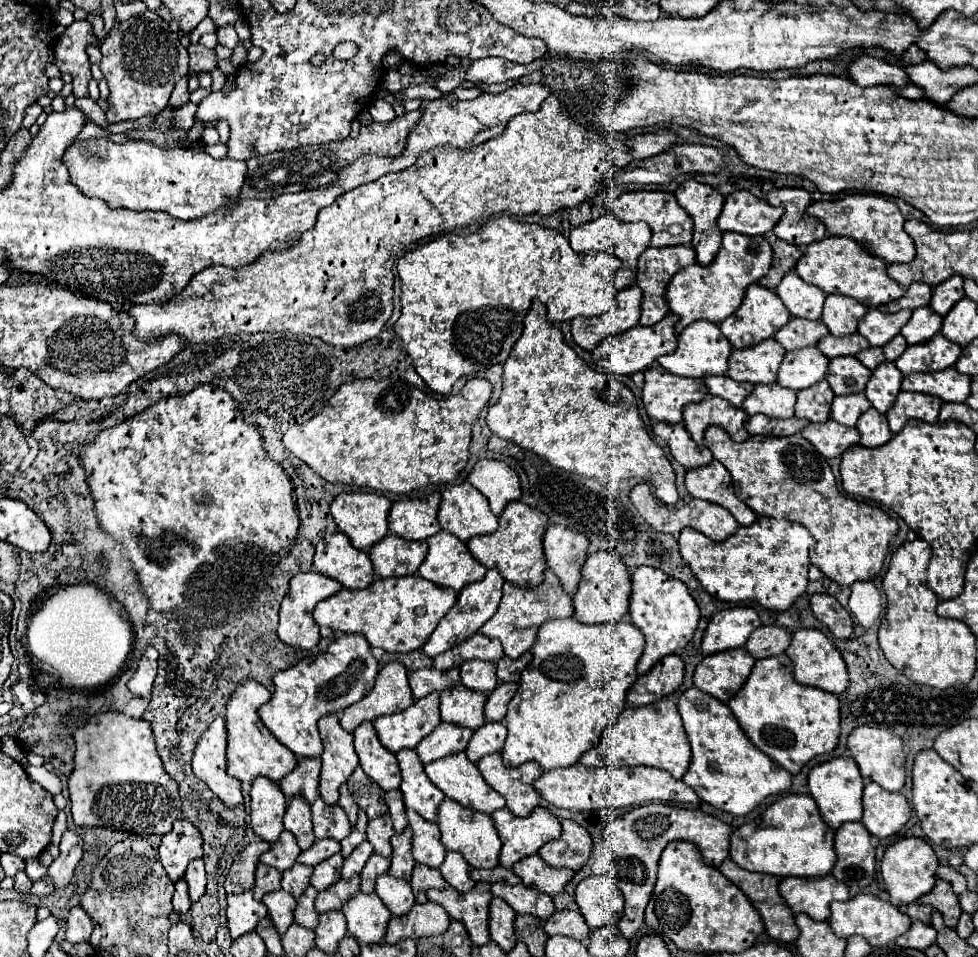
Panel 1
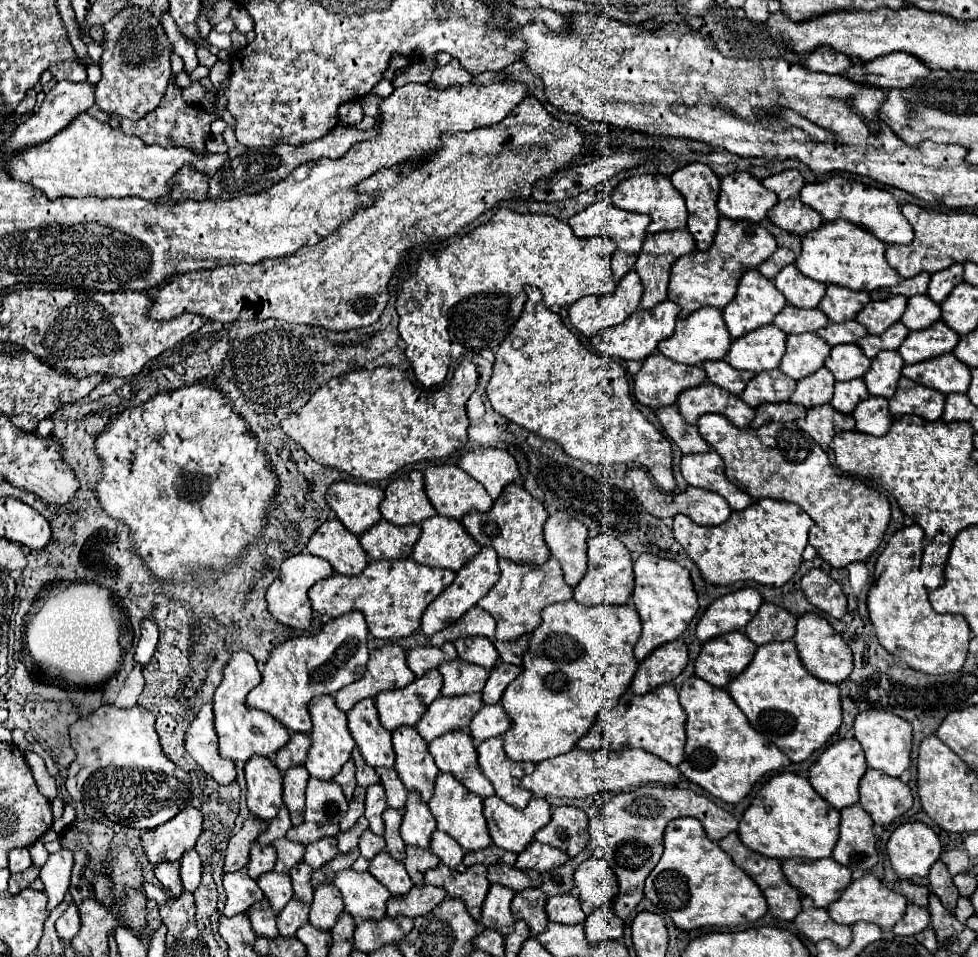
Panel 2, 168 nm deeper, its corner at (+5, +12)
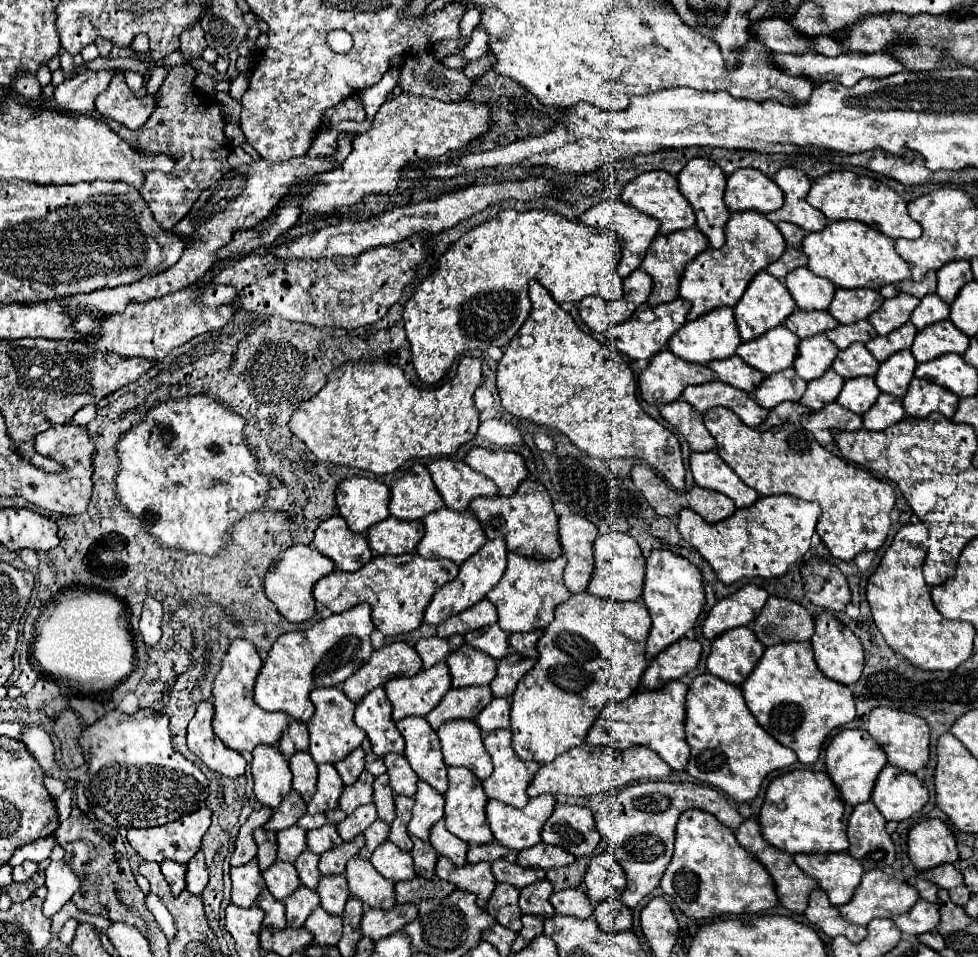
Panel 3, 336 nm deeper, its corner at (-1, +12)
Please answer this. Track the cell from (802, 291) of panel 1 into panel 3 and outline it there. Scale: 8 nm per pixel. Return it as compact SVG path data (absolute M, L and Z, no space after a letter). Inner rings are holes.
M805 266L789 272L785 284L799 310L827 310L835 294L835 286L827 278L811 274Z

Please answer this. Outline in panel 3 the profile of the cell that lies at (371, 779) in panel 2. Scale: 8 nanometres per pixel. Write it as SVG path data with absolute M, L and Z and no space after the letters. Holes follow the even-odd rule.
M367 738L363 740L361 748L363 748L363 750L365 750L365 754L367 754L367 764L365 764L365 770L369 770L373 776L379 776L379 774L387 772L385 764L383 764L383 758L381 758L381 756L375 756L375 754L373 754L373 750L371 750L371 742L369 742Z

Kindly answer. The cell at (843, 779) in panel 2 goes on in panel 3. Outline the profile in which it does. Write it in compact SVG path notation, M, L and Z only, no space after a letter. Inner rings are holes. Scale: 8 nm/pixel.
M841 730L827 748L827 774L839 788L843 800L851 806L857 806L871 798L875 780L883 766L887 766L887 756L865 730Z

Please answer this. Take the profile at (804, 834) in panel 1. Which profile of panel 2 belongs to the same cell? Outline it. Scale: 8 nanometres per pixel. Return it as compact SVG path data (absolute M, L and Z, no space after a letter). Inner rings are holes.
M781 772L757 792L739 822L737 834L747 848L769 858L829 858L839 838L839 812L813 790L807 778L793 772Z

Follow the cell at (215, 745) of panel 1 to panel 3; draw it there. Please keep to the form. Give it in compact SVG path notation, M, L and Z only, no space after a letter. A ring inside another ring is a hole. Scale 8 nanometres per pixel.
M209 700L201 702L197 706L197 712L193 720L187 726L187 746L189 750L203 762L207 764L213 772L219 772L229 778L243 776L245 772L245 758L227 748L211 728L211 718L213 718L213 704Z

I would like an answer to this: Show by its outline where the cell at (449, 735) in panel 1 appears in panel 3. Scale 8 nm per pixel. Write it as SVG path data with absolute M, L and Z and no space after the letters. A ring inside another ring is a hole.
M467 686L467 688L451 688L439 706L435 706L425 718L433 730L437 730L447 720L467 718L475 720L479 712L493 700L489 686Z

